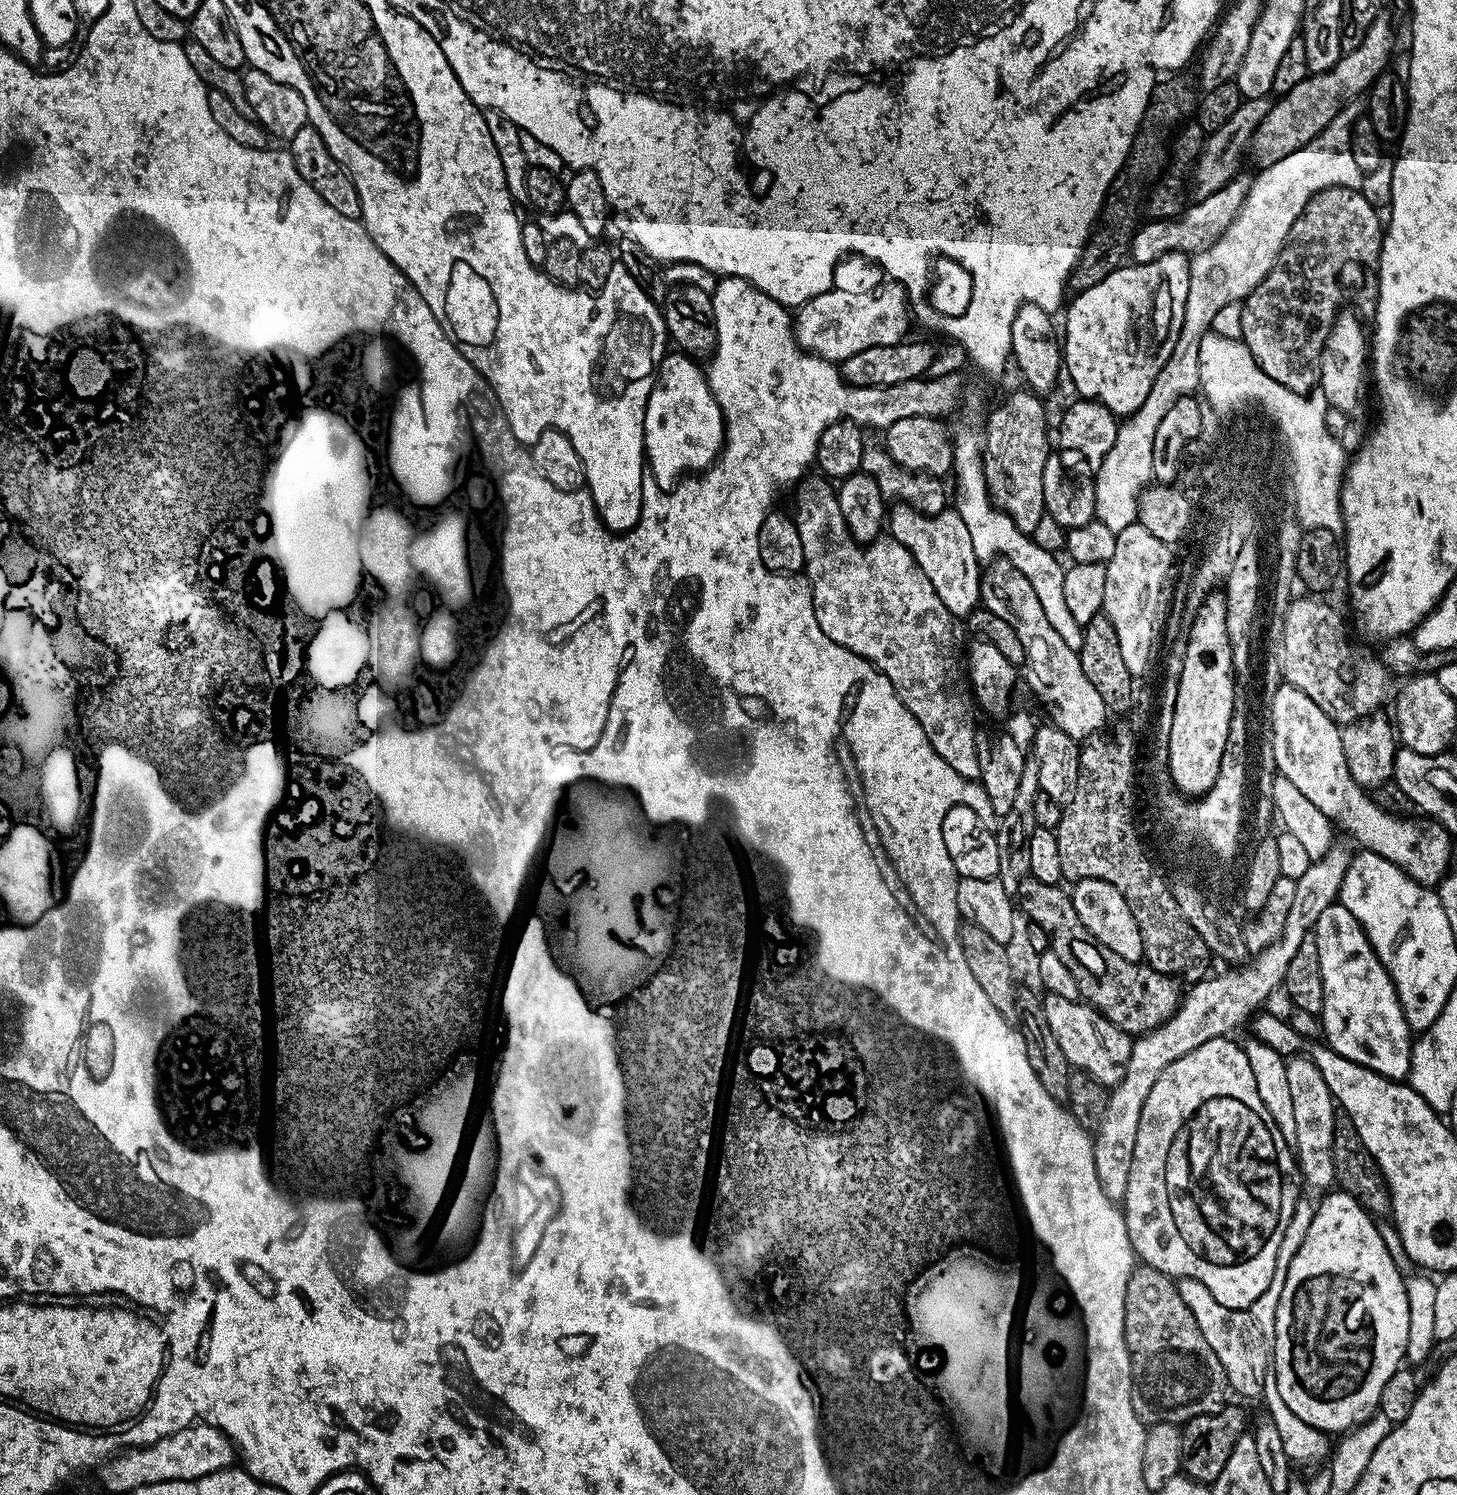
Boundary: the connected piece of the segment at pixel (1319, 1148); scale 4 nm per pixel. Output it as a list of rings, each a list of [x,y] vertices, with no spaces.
[[[1303,1054],[1287,1057],[1286,1078],[1290,1085],[1290,1095],[1294,1106],[1294,1155],[1299,1175],[1312,1188],[1328,1190],[1336,1184],[1336,1171],[1332,1157],[1334,1126],[1338,1115],[1338,1105],[1333,1100],[1328,1085],[1329,1077],[1320,1073],[1320,1068]]]

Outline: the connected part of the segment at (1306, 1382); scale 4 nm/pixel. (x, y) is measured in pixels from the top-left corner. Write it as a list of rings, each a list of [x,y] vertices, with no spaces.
[[[1332,1190],[1321,1204],[1315,1205],[1316,1213],[1310,1222],[1310,1230],[1306,1230],[1306,1238],[1302,1246],[1298,1246],[1298,1254],[1294,1254],[1294,1262],[1290,1262],[1290,1270],[1286,1274],[1286,1286],[1282,1286],[1282,1298],[1278,1298],[1278,1314],[1276,1315],[1276,1335],[1270,1340],[1270,1364],[1274,1369],[1276,1396],[1279,1403],[1286,1405],[1299,1420],[1314,1426],[1325,1434],[1343,1434],[1357,1424],[1364,1424],[1372,1419],[1379,1409],[1382,1398],[1382,1386],[1401,1367],[1406,1360],[1406,1338],[1410,1334],[1410,1302],[1406,1302],[1405,1277],[1400,1276],[1400,1268],[1388,1249],[1382,1233],[1376,1229],[1377,1221],[1356,1201],[1349,1192]]]

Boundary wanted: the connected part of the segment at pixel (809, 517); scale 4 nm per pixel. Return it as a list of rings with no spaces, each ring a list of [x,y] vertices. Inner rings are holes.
[[[805,475],[795,485],[797,488],[794,519],[798,538],[802,538],[802,558],[804,559],[802,572],[810,582],[814,618],[818,618],[818,626],[822,626],[822,634],[826,634],[826,638],[838,642],[838,646],[866,658],[879,672],[886,674],[886,678],[890,678],[890,686],[894,686],[894,690],[898,694],[898,698],[904,702],[906,710],[910,710],[910,714],[914,714],[918,726],[922,726],[922,730],[926,730],[926,738],[930,738],[930,746],[934,746],[938,758],[942,758],[942,762],[947,762],[953,770],[958,770],[958,774],[962,774],[962,778],[973,782],[979,781],[981,779],[980,752],[978,747],[976,748],[976,716],[972,713],[974,700],[970,695],[969,685],[967,683],[960,684],[960,676],[962,680],[962,673],[965,671],[966,664],[962,659],[962,648],[960,652],[960,636],[956,633],[957,617],[952,616],[950,610],[946,610],[946,606],[942,606],[942,598],[938,598],[930,578],[926,578],[926,574],[922,574],[922,566],[918,566],[914,554],[910,554],[910,550],[906,550],[906,546],[902,546],[902,542],[898,542],[890,534],[881,534],[868,544],[858,543],[846,526],[846,518],[842,518],[842,510],[838,506],[838,498],[836,497],[836,488],[823,475],[815,475]]]

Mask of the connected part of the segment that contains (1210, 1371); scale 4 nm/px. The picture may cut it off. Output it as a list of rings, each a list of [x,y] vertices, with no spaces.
[[[1147,1266],[1133,1267],[1130,1280],[1126,1282],[1124,1341],[1132,1359],[1132,1405],[1140,1419],[1149,1416],[1155,1424],[1180,1424],[1195,1416],[1220,1412],[1229,1403],[1226,1370],[1222,1370],[1218,1354],[1214,1354],[1206,1338],[1202,1338],[1202,1330],[1198,1330],[1198,1322],[1194,1322],[1190,1306],[1182,1302],[1182,1294],[1173,1277]]]

